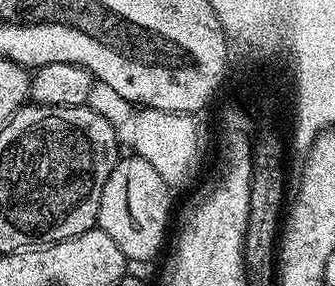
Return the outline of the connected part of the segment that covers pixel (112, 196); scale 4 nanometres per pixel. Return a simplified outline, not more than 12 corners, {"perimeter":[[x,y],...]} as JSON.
{"perimeter":[[123,156],[100,195],[97,228],[127,262],[161,251],[171,186]]}

